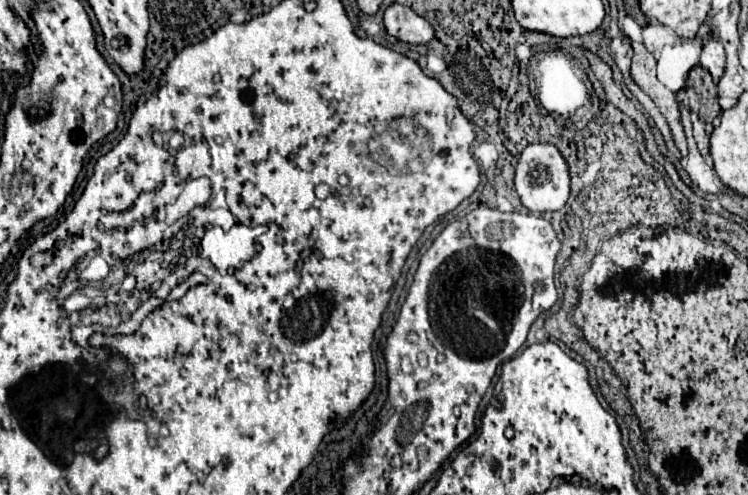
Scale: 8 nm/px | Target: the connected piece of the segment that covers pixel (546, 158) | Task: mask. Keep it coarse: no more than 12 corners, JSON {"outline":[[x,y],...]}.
{"outline":[[554,144],[524,148],[514,178],[532,212],[564,208],[570,170]]}

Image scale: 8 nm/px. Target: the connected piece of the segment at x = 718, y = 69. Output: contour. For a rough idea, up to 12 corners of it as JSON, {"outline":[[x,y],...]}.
{"outline":[[716,40],[702,48],[700,64],[714,80],[724,76],[726,52]]}

